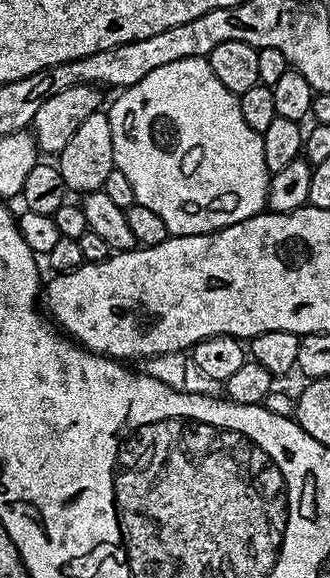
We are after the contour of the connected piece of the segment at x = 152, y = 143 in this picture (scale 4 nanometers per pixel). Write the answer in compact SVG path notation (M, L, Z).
M205 56L196 58L180 58L180 62L168 62L168 66L159 66L152 74L144 74L140 82L131 88L123 88L117 93L114 105L108 108L110 125L112 126L112 150L114 151L114 166L121 170L124 178L132 185L134 202L140 206L148 206L168 226L172 236L195 236L205 232L218 232L221 228L232 226L236 222L244 222L266 208L266 195L270 185L271 172L264 162L264 142L262 133L252 130L248 122L244 122L244 114L240 114L240 102L228 86L223 86L220 78L212 74L212 66Z

